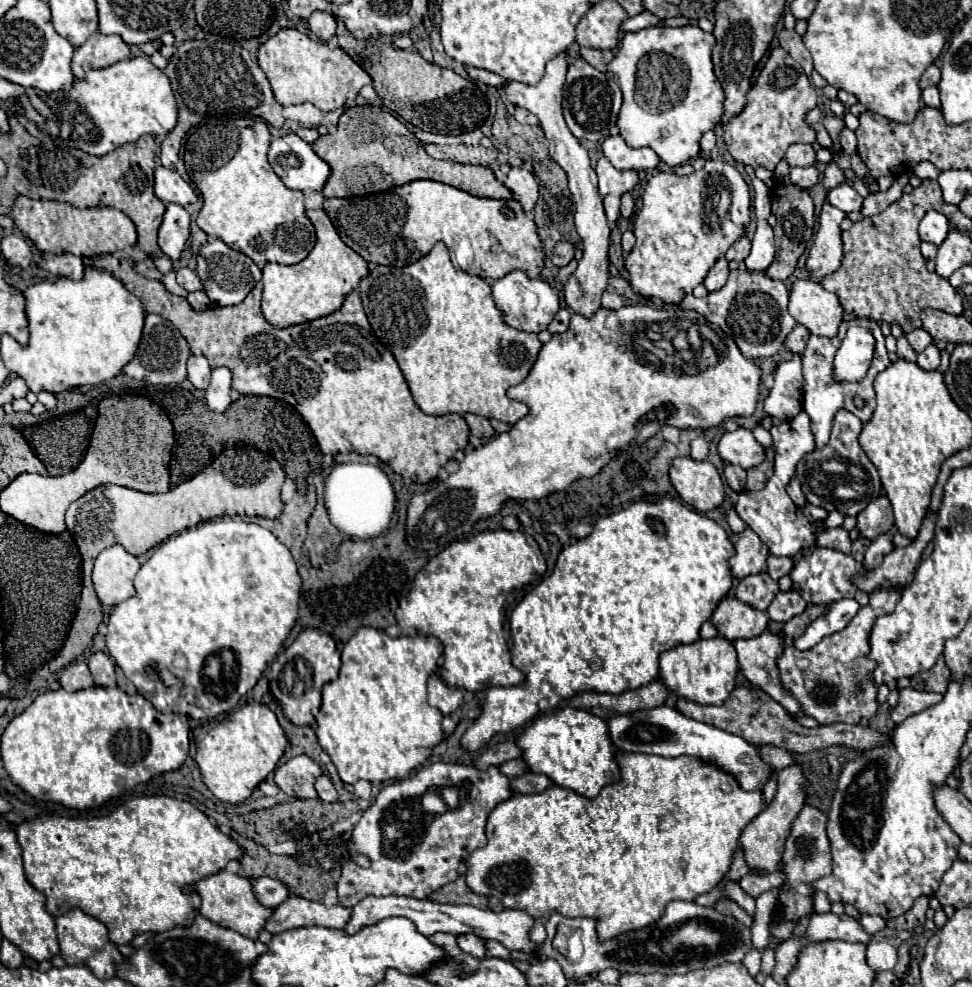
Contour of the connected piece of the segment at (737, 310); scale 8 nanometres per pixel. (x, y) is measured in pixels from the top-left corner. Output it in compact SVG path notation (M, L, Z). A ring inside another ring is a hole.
M733 270L729 272L729 280L721 290L709 292L703 298L695 298L693 294L685 296L681 306L687 310L695 310L705 316L709 322L717 324L725 336L733 338L745 358L765 358L779 352L785 342L785 336L795 328L795 318L787 312L789 288L785 282L771 280L763 272L749 270Z

